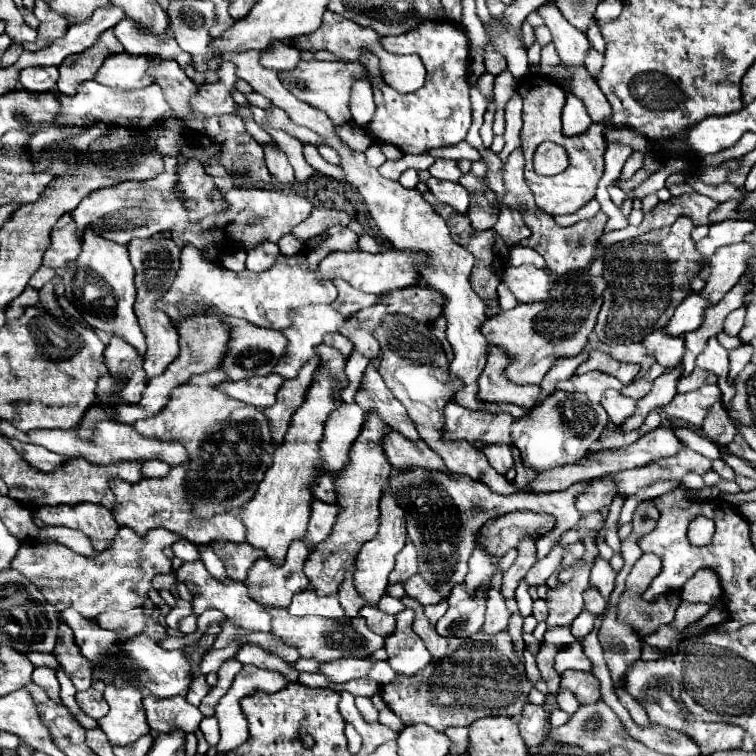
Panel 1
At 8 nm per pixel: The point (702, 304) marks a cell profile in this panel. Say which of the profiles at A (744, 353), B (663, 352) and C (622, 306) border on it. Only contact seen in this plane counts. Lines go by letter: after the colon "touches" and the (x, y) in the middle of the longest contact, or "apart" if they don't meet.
A: apart
B: touches (674, 336)
C: touches (675, 309)

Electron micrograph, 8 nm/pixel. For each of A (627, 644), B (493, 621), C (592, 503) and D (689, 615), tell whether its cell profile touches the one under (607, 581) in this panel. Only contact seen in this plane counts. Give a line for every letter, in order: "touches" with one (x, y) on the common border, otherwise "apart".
A: touches (611, 593)
B: apart
C: apart
D: apart

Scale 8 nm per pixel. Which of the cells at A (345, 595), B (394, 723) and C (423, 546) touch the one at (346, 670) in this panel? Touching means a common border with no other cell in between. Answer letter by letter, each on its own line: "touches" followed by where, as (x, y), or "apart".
A: apart
B: apart
C: apart

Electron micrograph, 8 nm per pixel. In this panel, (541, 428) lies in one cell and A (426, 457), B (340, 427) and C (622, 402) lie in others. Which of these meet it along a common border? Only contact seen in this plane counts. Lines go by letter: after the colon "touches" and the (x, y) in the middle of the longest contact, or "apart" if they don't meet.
A: apart
B: apart
C: touches (606, 412)

